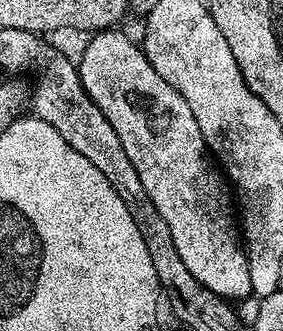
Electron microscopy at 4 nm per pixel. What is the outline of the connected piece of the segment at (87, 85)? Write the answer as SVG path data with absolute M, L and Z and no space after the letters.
M106 29L90 39L77 63L83 89L115 129L127 161L135 165L135 173L139 173L147 197L151 197L151 205L167 221L183 265L191 269L195 281L226 301L250 298L253 286L249 257L239 238L238 224L233 224L235 203L205 146L203 133L199 133L199 121L195 121L191 105L155 73L144 50L124 30Z

